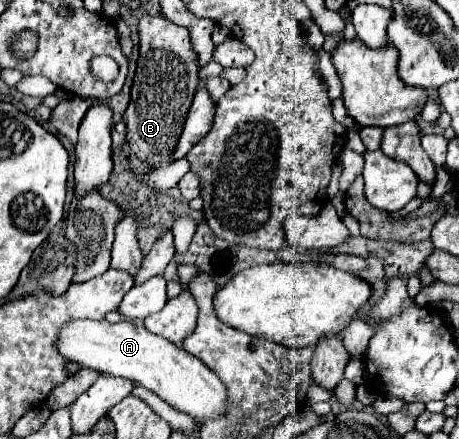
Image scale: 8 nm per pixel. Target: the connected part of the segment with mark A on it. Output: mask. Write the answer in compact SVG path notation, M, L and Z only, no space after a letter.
M74 320L66 322L56 336L56 350L66 362L92 368L108 376L122 376L146 386L170 406L190 414L202 422L226 412L226 388L208 368L184 348L170 344L166 338L148 332L140 322L106 322L106 320Z

